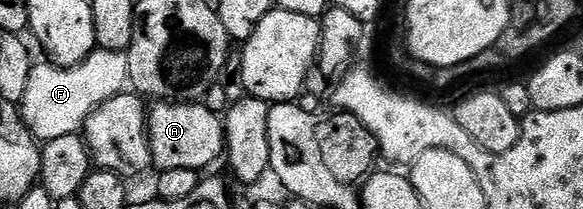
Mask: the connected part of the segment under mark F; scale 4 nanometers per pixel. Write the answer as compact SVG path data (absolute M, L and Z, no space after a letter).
M98 48L78 66L55 66L48 60L41 60L31 68L31 80L27 80L27 92L19 103L21 119L25 121L25 126L33 133L33 137L37 139L38 143L50 142L58 136L71 136L84 127L95 108L99 108L116 94L122 93L129 85L129 56L123 50Z

